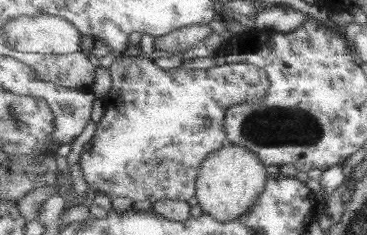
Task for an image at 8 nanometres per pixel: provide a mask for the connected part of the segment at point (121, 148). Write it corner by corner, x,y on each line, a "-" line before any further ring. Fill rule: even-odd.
143,54
135,57
121,57
116,60
110,67
110,74
112,76
113,92
117,94
115,98
115,108
119,110
119,114
109,116
105,114
105,118
101,120
101,124
97,125
97,136
93,138
93,148
88,151
84,150
79,159
80,167
82,168
82,176
88,183
88,186
94,190
96,194
105,194
107,197
115,200
117,196
121,198
130,198
133,203
137,202
151,202
156,203
165,198
171,200
181,200
189,202
193,196
196,196
198,191
198,178
202,170
202,164
206,162
212,152
217,152
222,148
232,145
229,141
225,123
226,110
233,105
241,103
258,103
266,99
268,88
270,87
270,78
263,68
257,68
253,64
225,64
223,66
215,66
207,70
193,70
193,68
159,68
151,58
146,58

